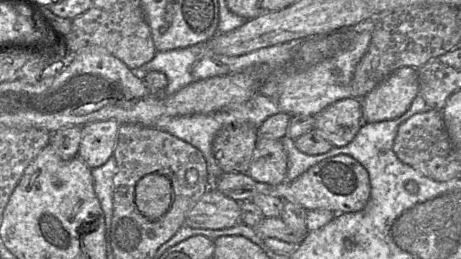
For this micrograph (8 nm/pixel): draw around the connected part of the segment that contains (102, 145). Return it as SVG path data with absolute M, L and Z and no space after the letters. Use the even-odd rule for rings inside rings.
M113 119L83 125L77 156L91 169L105 164L114 154L119 125Z

